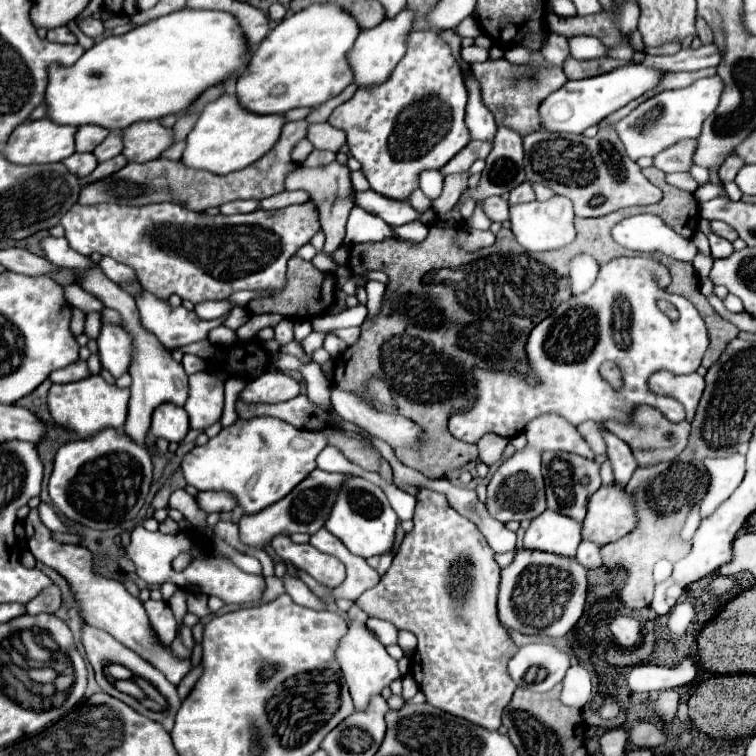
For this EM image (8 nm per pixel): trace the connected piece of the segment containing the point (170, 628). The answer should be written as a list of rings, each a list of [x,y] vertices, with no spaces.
[[[149,600],[149,602],[145,602],[145,610],[149,614],[149,620],[151,620],[159,640],[163,644],[171,644],[175,640],[175,636],[177,636],[177,620],[175,620],[169,604]]]

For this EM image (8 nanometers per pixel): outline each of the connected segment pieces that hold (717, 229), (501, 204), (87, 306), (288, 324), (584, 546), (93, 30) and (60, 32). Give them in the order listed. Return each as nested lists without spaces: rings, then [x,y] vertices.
[[[715,220],[715,222],[711,222],[711,224],[709,224],[709,228],[711,228],[711,232],[719,234],[721,238],[727,238],[729,242],[733,242],[733,240],[737,238],[737,232],[735,232],[731,226],[727,226],[725,222],[719,222],[719,220]]]
[[[499,196],[487,198],[487,200],[483,200],[483,206],[485,206],[487,216],[493,222],[505,222],[505,220],[509,220],[509,204],[503,198],[499,198]]]
[[[77,284],[63,287],[63,290],[65,299],[72,306],[81,309],[84,313],[101,312],[104,309],[104,304],[99,299],[85,292]]]
[[[283,319],[274,328],[274,338],[281,344],[285,345],[293,340],[293,321],[290,319]]]
[[[583,540],[579,544],[579,550],[577,550],[577,556],[575,556],[585,568],[599,568],[603,564],[603,558],[601,558],[601,546],[597,546],[595,542],[589,542],[589,540]]]
[[[91,16],[77,20],[77,26],[79,26],[79,30],[81,30],[83,34],[87,34],[87,36],[91,36],[91,38],[95,38],[95,36],[99,36],[99,34],[105,32],[101,20],[95,20],[95,18],[91,18]]]
[[[59,26],[59,28],[49,30],[46,39],[51,40],[51,42],[57,42],[57,44],[75,44],[77,42],[77,38],[69,32],[67,26]]]

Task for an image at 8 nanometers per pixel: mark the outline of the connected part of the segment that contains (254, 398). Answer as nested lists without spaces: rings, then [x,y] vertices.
[[[267,370],[261,378],[251,380],[239,398],[245,402],[265,402],[265,404],[277,404],[287,402],[301,392],[301,382],[289,374],[283,374],[279,370]]]

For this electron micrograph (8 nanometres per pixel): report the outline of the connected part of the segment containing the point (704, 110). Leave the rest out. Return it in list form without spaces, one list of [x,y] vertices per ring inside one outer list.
[[[711,76],[697,80],[687,88],[667,90],[645,100],[615,126],[621,142],[625,144],[627,156],[637,162],[641,156],[649,156],[649,158],[657,156],[661,150],[665,150],[665,146],[673,146],[679,140],[699,138],[705,118],[717,108],[717,102],[721,98],[721,88],[723,88],[721,78]]]

